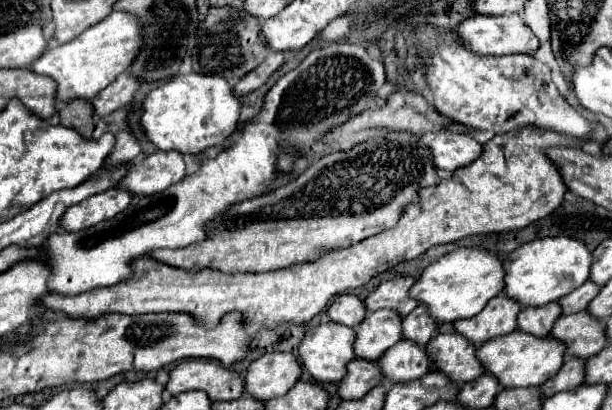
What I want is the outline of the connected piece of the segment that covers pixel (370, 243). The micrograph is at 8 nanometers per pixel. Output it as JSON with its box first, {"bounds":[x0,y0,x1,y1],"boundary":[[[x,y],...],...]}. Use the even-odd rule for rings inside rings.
{"bounds":[45,127,583,327],"boundary":[[[519,127],[515,131],[495,135],[491,141],[483,145],[483,153],[477,161],[471,165],[443,177],[443,181],[435,187],[419,191],[421,199],[417,205],[407,207],[407,211],[401,215],[399,223],[393,229],[385,229],[383,233],[377,233],[373,237],[367,237],[359,241],[357,245],[351,245],[343,251],[331,251],[323,255],[319,261],[291,265],[287,269],[279,271],[267,271],[267,273],[221,273],[217,269],[201,269],[201,271],[185,271],[177,267],[169,267],[153,257],[139,259],[139,267],[135,267],[135,275],[119,287],[99,287],[75,295],[71,299],[63,295],[47,295],[45,303],[47,309],[61,309],[71,317],[99,317],[103,313],[127,313],[127,315],[141,315],[141,313],[161,313],[161,311],[187,311],[195,315],[195,319],[205,327],[215,327],[219,319],[227,311],[241,311],[245,315],[247,323],[261,323],[265,327],[277,327],[279,323],[307,323],[311,317],[315,317],[319,311],[325,309],[327,301],[337,295],[345,293],[349,289],[355,289],[359,285],[365,285],[371,277],[395,267],[401,261],[415,259],[421,253],[425,253],[433,245],[453,243],[463,237],[471,235],[487,235],[487,233],[507,233],[517,231],[527,225],[531,225],[537,219],[547,217],[553,213],[563,201],[565,201],[565,181],[559,173],[559,167],[551,163],[547,157],[547,149],[551,147],[577,147],[583,145],[579,137],[571,137],[557,131],[545,131],[541,127]]]}

